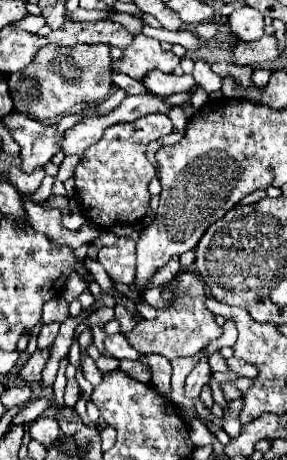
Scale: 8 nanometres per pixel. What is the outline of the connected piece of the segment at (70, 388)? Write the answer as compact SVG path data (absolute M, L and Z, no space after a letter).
M71 379L65 387L65 405L73 407L77 403L77 399L79 399L79 383L75 379Z

